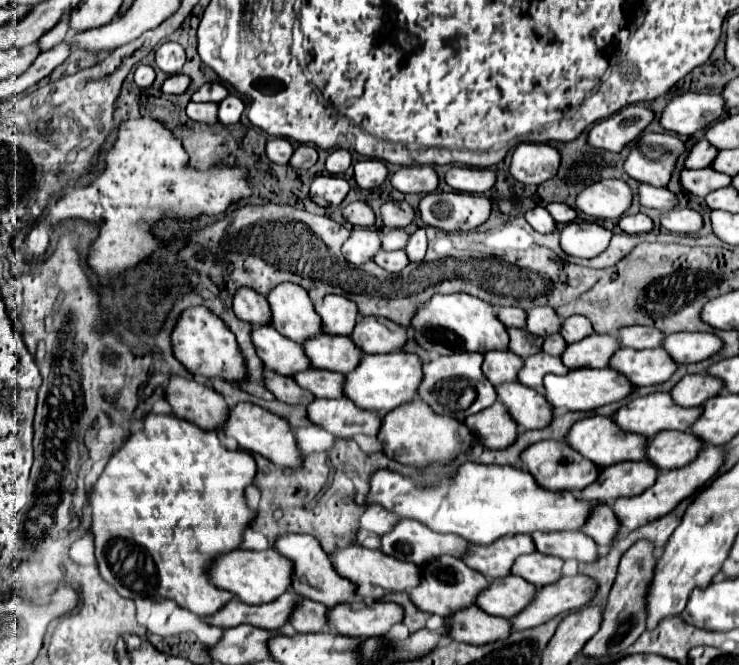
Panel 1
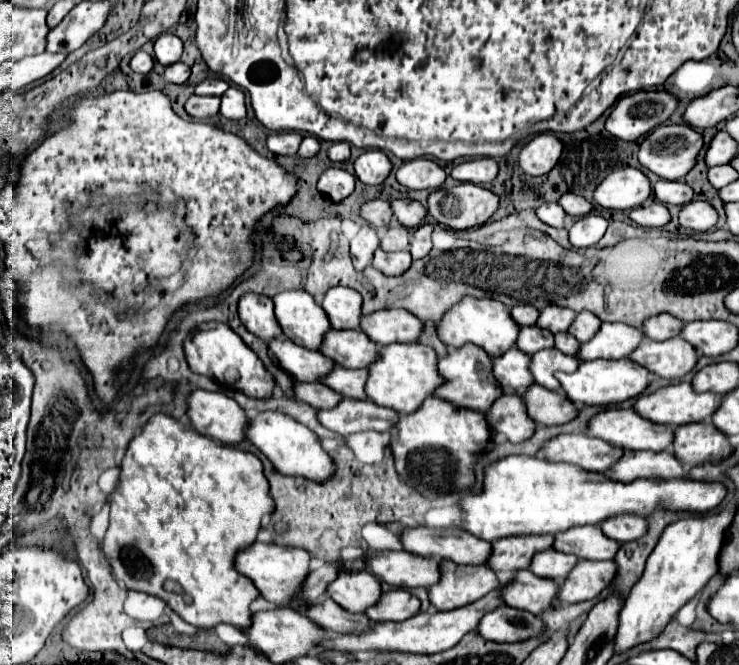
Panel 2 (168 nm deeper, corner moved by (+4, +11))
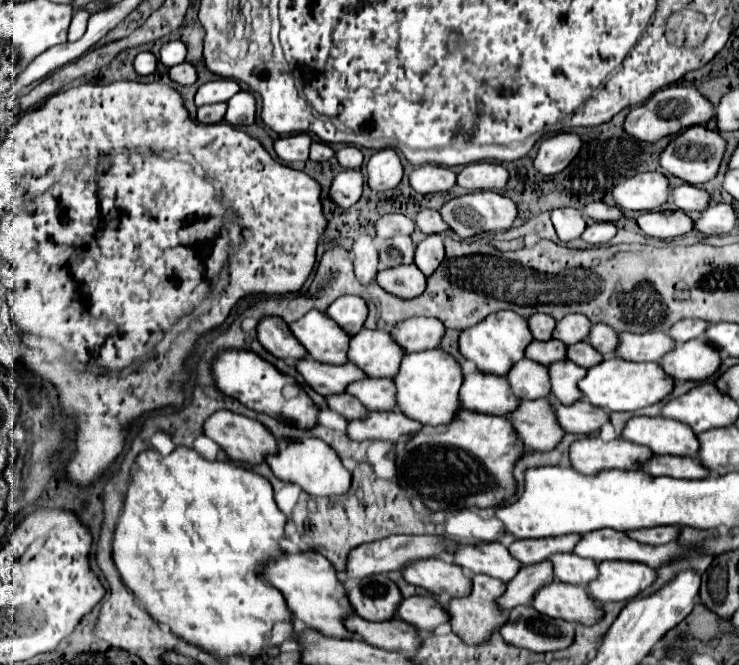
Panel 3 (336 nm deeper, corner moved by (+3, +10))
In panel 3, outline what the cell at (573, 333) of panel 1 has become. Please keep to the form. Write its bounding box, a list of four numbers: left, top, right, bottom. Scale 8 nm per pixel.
[590,324,620,358]

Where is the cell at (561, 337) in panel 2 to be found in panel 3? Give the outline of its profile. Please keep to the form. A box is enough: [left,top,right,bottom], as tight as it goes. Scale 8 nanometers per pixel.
[568,342,604,368]

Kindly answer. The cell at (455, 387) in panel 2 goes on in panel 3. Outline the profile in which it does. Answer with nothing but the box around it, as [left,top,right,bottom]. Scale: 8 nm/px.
[460,372,520,416]

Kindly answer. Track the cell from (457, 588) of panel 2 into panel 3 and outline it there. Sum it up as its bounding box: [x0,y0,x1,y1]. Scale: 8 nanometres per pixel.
[444,574,508,646]

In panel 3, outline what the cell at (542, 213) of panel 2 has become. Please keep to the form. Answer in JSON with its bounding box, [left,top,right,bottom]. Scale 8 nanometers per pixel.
[552,208,586,242]

